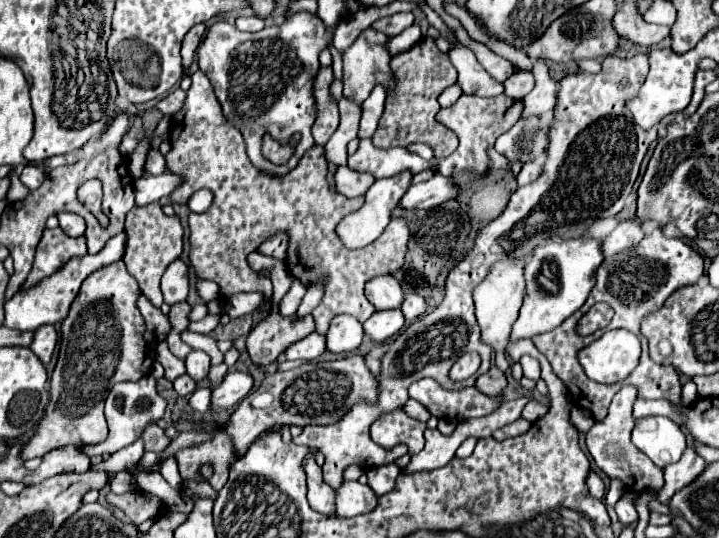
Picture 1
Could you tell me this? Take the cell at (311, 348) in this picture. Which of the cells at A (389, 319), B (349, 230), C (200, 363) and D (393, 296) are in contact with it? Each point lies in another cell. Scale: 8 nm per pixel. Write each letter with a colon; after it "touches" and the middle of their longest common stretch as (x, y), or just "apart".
A: apart
B: apart
C: apart
D: apart

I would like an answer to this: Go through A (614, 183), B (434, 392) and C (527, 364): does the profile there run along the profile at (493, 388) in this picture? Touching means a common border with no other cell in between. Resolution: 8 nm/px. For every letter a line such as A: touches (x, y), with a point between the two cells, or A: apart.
A: touches (483, 373)
B: touches (485, 393)
C: apart

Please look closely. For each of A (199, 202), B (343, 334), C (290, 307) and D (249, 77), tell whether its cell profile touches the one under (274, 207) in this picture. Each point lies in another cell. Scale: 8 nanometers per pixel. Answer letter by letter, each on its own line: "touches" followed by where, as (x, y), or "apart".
A: touches (211, 201)
B: touches (340, 314)
C: touches (300, 281)
D: touches (242, 134)

